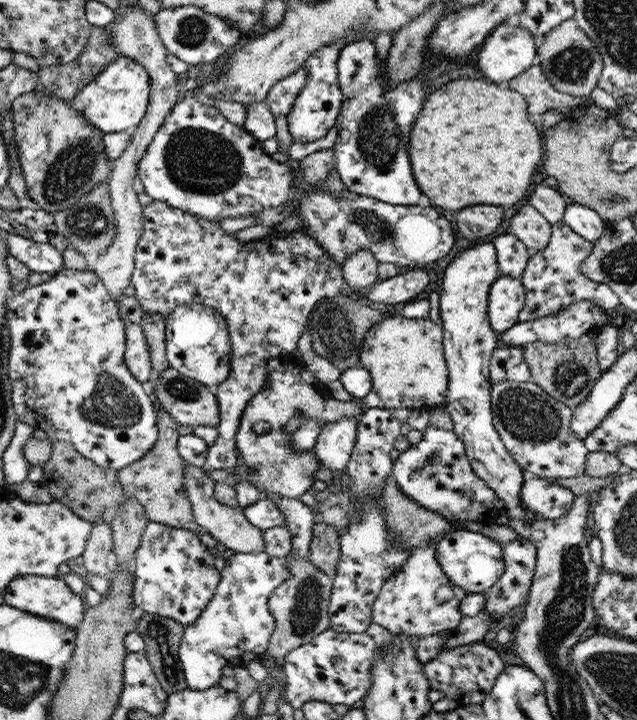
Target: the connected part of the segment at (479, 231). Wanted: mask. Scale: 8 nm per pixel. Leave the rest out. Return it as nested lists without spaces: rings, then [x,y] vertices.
[[[468,206],[456,214],[456,226],[466,238],[484,238],[496,232],[504,213],[498,206]]]

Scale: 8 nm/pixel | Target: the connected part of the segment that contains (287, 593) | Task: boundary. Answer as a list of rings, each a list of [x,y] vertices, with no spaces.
[[[309,557],[289,558],[291,577],[284,581],[268,597],[268,610],[276,619],[276,628],[272,633],[267,656],[271,656],[279,666],[282,666],[286,655],[295,648],[308,644],[315,636],[330,628],[328,602],[331,602],[333,575],[324,574],[310,561]]]

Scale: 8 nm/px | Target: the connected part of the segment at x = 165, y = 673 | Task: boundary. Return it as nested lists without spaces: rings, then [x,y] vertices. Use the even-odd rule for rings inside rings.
[[[144,613],[135,631],[145,640],[145,654],[151,661],[155,675],[158,676],[159,683],[164,691],[172,695],[187,688],[185,674],[181,660],[179,659],[179,644],[182,640],[185,628],[171,618],[164,618],[156,614]]]

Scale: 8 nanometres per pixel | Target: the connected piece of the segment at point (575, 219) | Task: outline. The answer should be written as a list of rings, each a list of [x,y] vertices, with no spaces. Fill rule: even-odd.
[[[572,202],[566,208],[562,221],[590,244],[596,244],[606,230],[606,222],[594,210]]]

